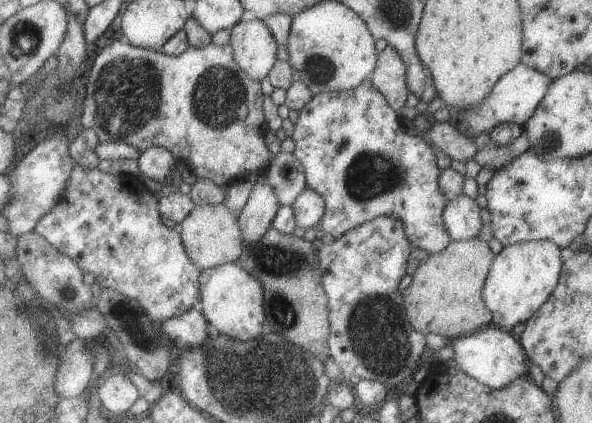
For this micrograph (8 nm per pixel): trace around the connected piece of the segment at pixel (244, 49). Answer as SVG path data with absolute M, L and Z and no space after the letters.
M241 21L233 30L231 43L242 69L254 79L270 77L278 65L280 44L265 21Z

